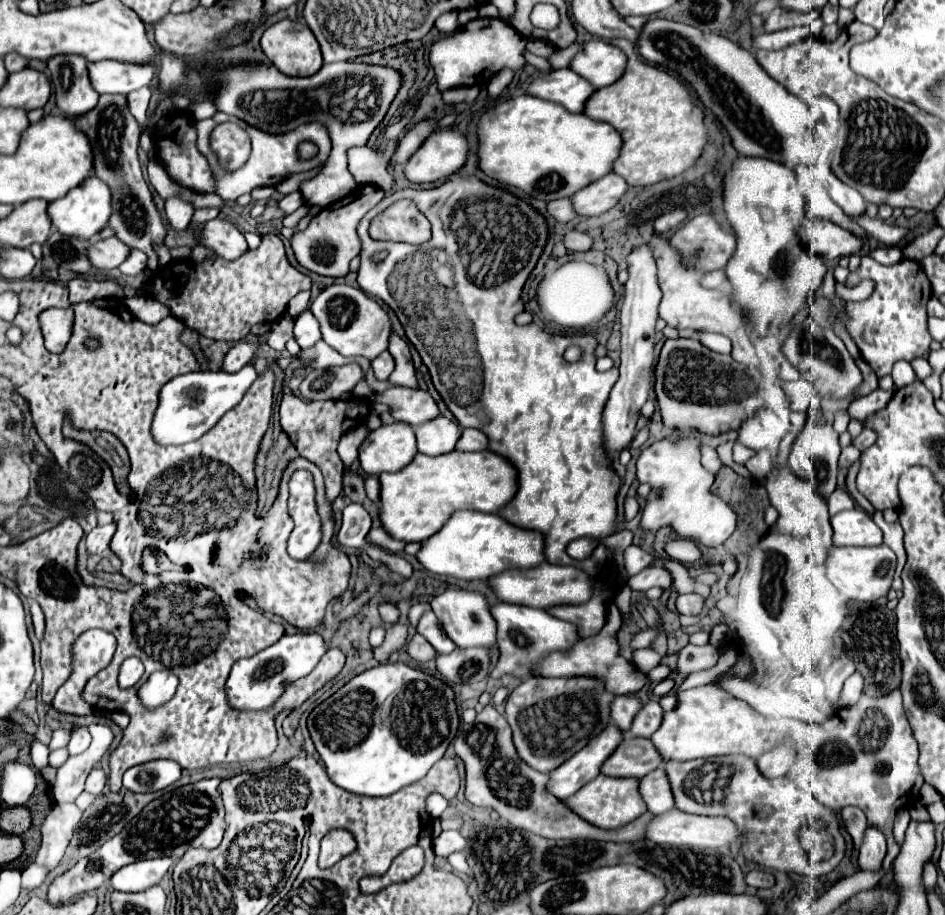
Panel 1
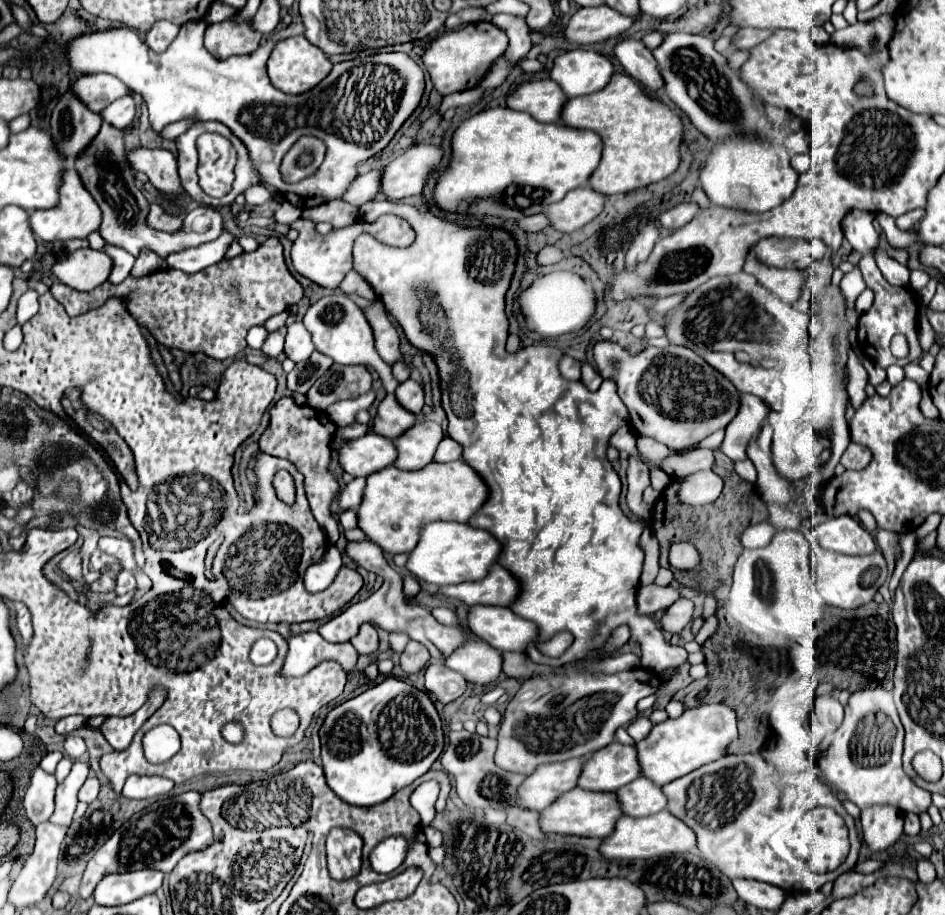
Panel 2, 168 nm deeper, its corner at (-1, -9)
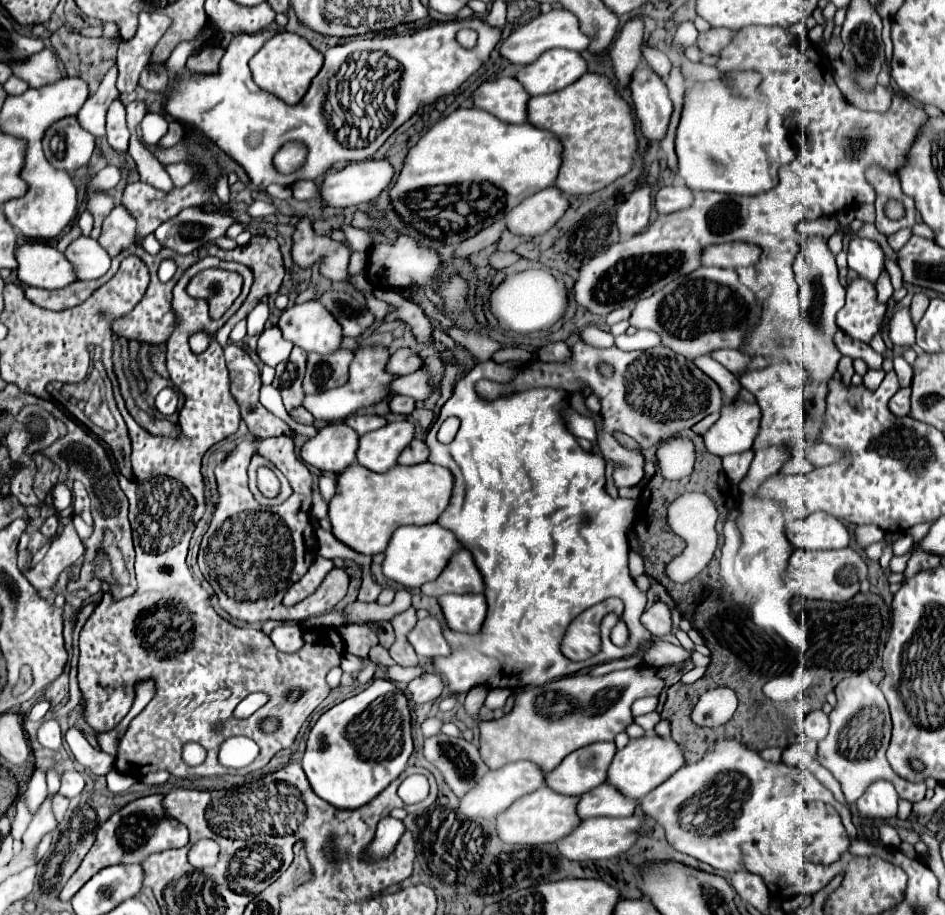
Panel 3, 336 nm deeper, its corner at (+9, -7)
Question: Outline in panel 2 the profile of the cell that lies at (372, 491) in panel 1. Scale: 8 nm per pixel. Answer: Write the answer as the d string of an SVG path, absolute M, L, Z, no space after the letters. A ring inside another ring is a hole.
M358 477L354 481L350 481L338 497L338 503L342 509L358 509L358 505L362 503L362 495L364 495L364 487L366 487L366 479Z

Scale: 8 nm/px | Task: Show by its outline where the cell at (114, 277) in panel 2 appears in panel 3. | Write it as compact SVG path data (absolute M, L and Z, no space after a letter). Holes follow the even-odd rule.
M84 235L66 247L64 257L70 261L72 271L80 281L98 279L110 269L110 255L106 255L106 249L102 249L96 239Z

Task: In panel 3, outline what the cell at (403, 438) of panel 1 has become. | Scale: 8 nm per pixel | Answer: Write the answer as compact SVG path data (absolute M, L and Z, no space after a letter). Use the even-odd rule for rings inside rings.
M328 423L300 447L304 463L328 473L344 471L356 461L358 435L346 423Z

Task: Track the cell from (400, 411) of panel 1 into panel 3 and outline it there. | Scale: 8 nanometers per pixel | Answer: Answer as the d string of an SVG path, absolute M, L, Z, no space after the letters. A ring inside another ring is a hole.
M350 415L344 419L344 423L348 427L352 427L358 435L364 435L368 431L374 431L374 429L386 425L386 419L378 417L378 415Z

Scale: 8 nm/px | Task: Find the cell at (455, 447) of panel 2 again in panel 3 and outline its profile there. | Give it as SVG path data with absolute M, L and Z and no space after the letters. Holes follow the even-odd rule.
M412 439L410 445L398 457L400 465L418 465L424 461L428 461L428 447L420 439Z

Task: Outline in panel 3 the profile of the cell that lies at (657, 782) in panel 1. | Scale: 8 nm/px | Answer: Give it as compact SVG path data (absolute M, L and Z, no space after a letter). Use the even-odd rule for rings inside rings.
M602 783L600 787L594 787L592 791L580 795L580 801L576 805L576 813L580 819L588 817L630 817L634 815L634 809L638 807L638 801L626 799L624 795L618 795L614 787L608 787Z

